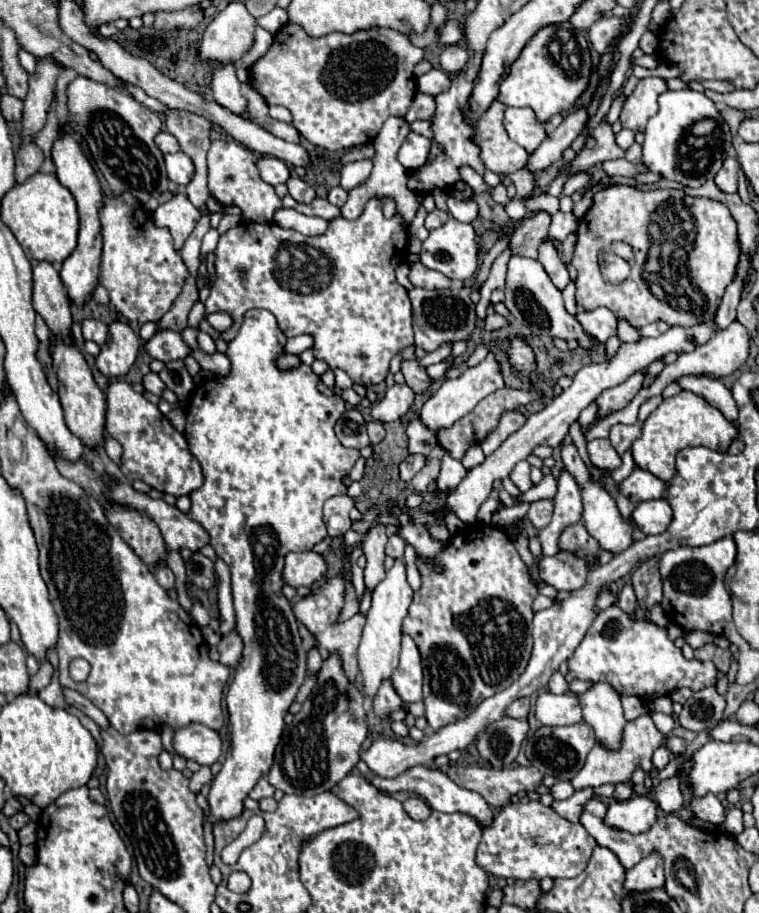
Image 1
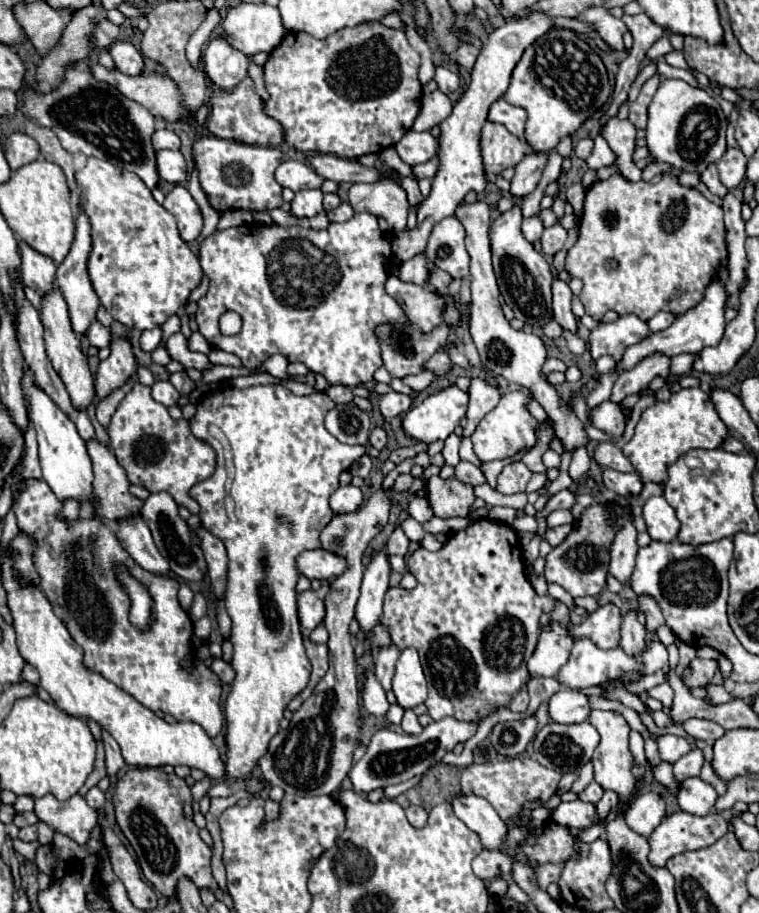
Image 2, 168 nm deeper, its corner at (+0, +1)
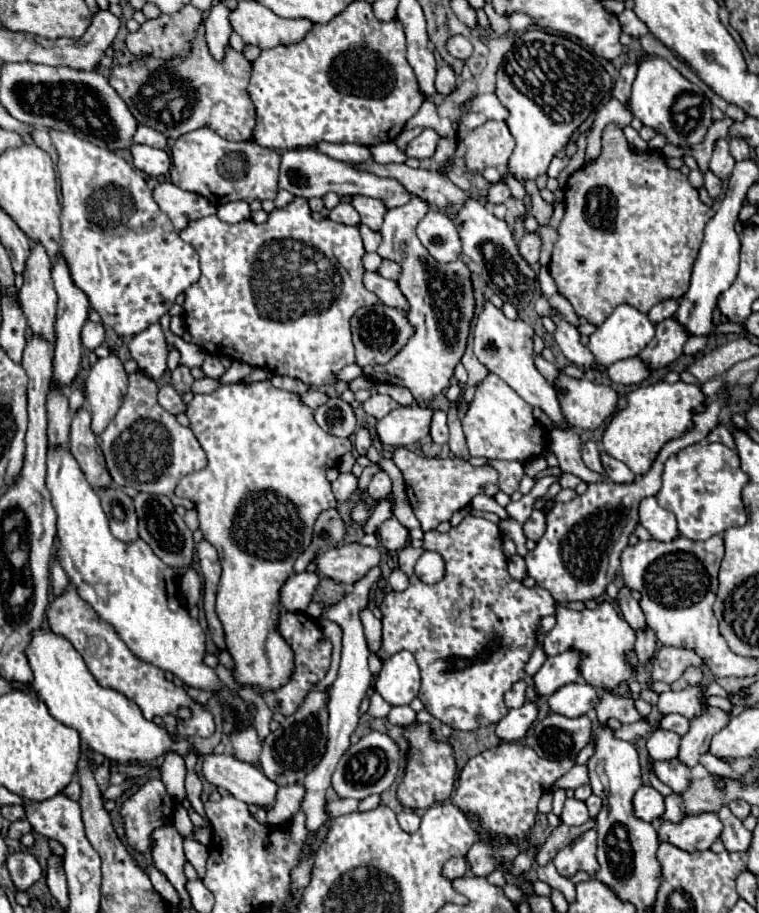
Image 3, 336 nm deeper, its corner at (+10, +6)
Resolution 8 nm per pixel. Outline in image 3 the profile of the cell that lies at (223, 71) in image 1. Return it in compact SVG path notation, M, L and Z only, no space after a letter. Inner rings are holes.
M217 2L207 20L203 22L205 24L205 42L209 46L209 54L217 60L217 62L223 62L225 58L225 50L229 46L229 36L231 36L231 24L229 24L229 8L225 8L221 2Z

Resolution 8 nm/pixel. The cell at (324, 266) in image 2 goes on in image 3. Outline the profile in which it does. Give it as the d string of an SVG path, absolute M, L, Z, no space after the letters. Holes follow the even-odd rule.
M295 198L285 208L275 208L269 214L269 220L265 224L255 224L253 220L227 224L227 222L221 222L217 216L205 216L205 218L189 222L189 226L181 232L181 238L197 250L199 260L201 260L201 278L193 286L189 286L189 290L185 292L185 304L183 304L183 308L185 308L183 318L185 318L185 324L187 324L187 330L193 336L193 344L201 346L209 354L229 356L233 360L247 362L255 368L267 368L267 370L271 370L271 374L283 374L283 376L289 376L289 378L297 378L305 384L309 384L309 386L325 386L325 384L337 382L339 370L343 366L355 362L355 350L353 350L353 342L351 342L349 320L359 308L379 304L379 298L373 292L365 290L365 286L363 286L365 268L363 268L361 258L365 254L365 248L363 248L363 240L361 240L361 234L359 234L359 226L345 226L345 224L333 222L329 218L315 220L311 216L307 200Z

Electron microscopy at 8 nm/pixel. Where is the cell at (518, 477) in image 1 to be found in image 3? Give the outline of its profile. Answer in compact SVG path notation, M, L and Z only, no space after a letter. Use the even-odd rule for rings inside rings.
M397 448L393 462L403 472L407 498L417 520L421 522L423 532L437 528L441 522L449 520L453 512L469 506L473 496L477 494L495 496L499 492L499 482L497 482L499 474L491 466L475 468L461 458L423 458L423 456L415 456L407 448Z

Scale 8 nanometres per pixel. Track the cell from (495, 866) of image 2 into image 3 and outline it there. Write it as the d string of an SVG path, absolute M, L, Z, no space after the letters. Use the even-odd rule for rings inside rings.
M457 856L457 858L449 858L443 866L443 874L449 878L449 880L455 880L455 878L463 878L467 872L467 858L465 856Z

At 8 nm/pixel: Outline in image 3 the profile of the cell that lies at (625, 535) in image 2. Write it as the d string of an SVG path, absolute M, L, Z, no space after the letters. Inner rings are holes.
M625 584L619 586L619 594L617 594L617 604L619 604L619 610L623 614L623 618L631 624L631 628L645 628L645 616L639 608L639 602L635 602L631 598L631 588L627 588Z

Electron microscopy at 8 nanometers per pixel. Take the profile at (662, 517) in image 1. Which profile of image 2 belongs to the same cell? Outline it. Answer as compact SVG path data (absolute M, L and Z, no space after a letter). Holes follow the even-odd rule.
M651 497L643 505L643 519L647 523L647 533L651 539L661 543L671 543L679 533L679 519L675 509L665 501L665 497Z

